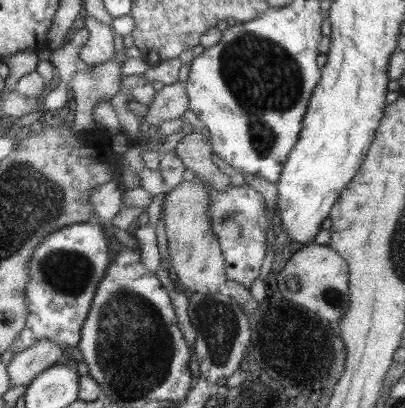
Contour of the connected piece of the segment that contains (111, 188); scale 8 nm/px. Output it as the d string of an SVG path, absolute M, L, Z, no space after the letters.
M118 179L108 181L108 183L100 185L100 187L94 187L92 193L90 193L90 202L92 202L95 213L99 217L96 222L107 231L115 227L112 220L123 209L122 195L125 190L123 180Z

